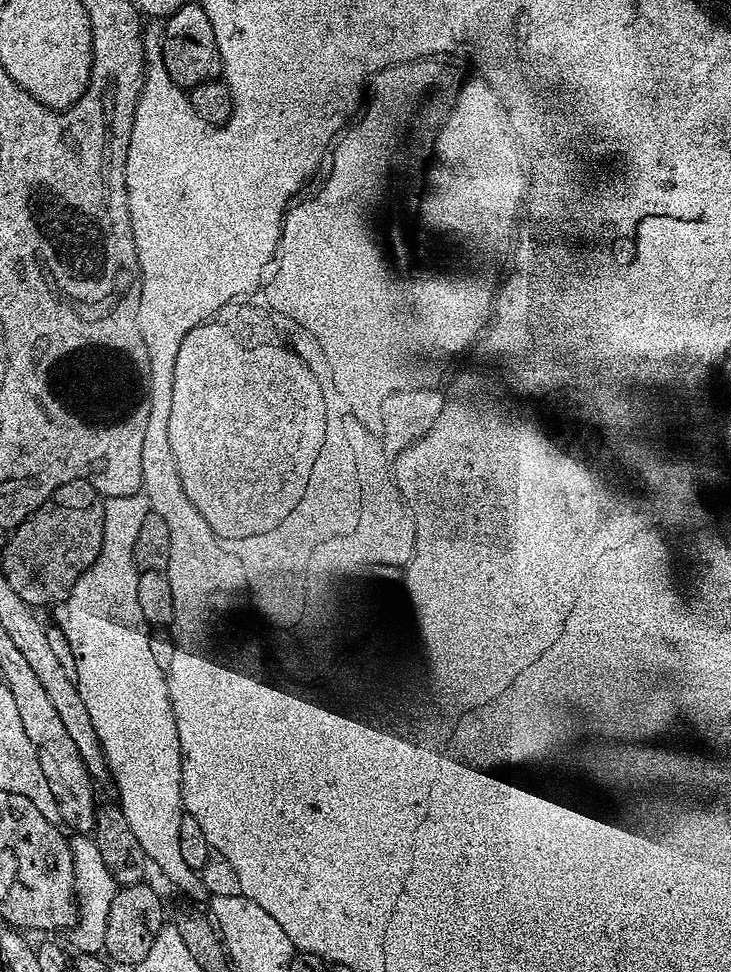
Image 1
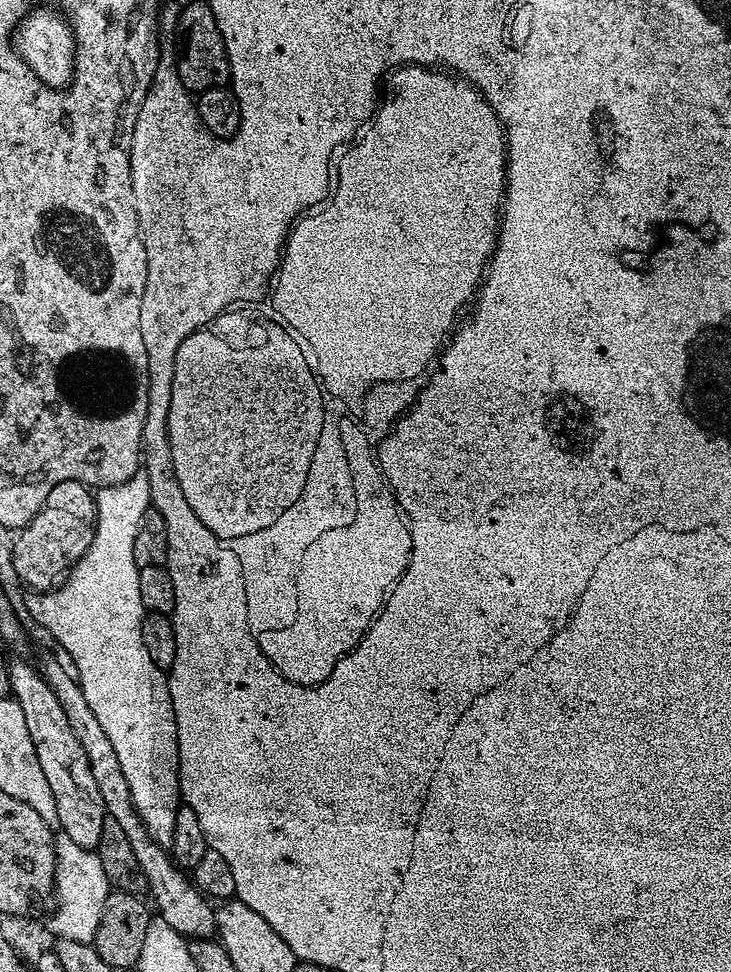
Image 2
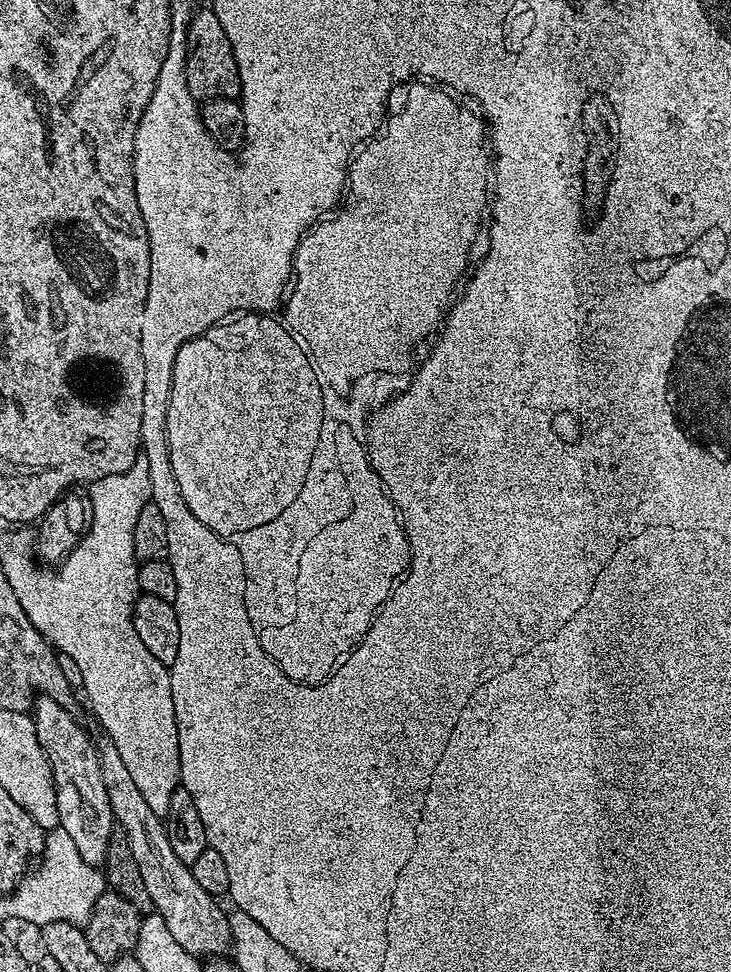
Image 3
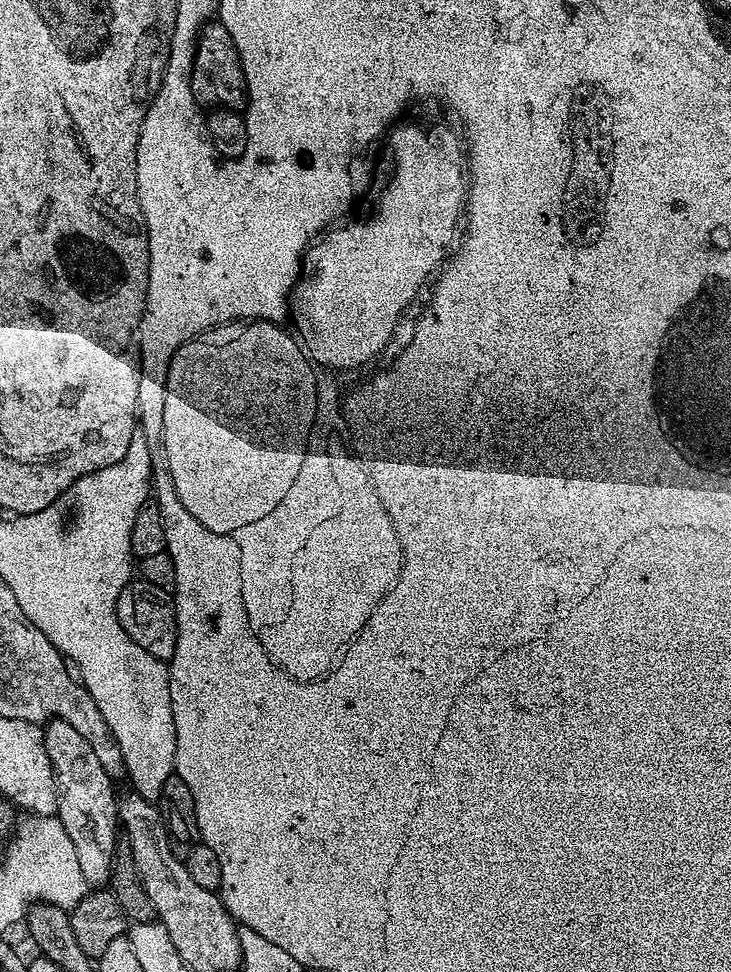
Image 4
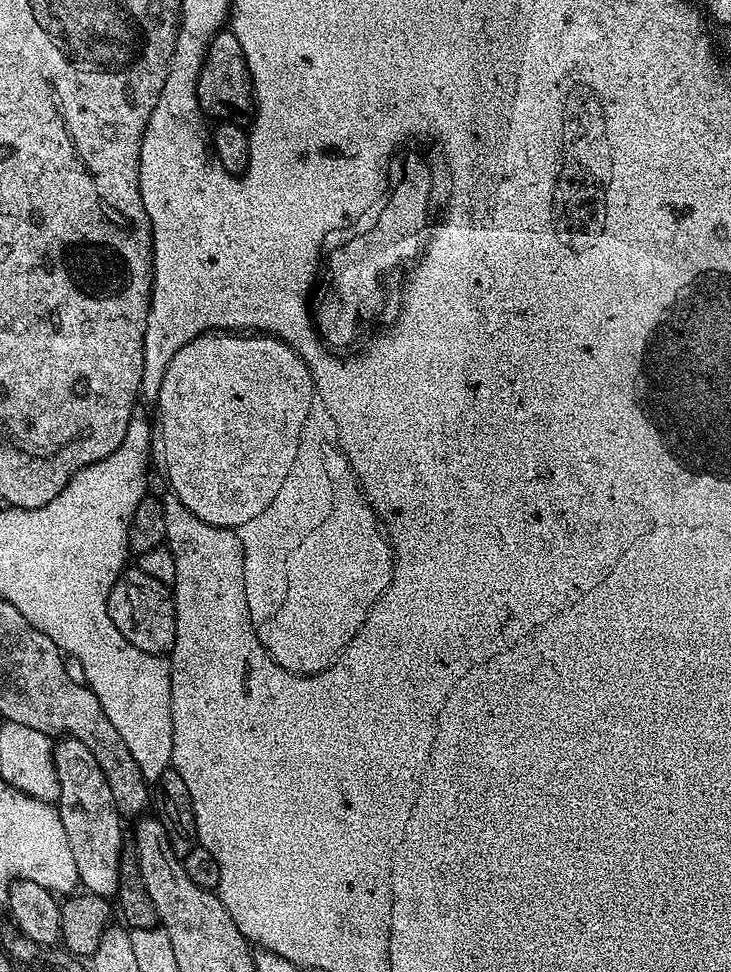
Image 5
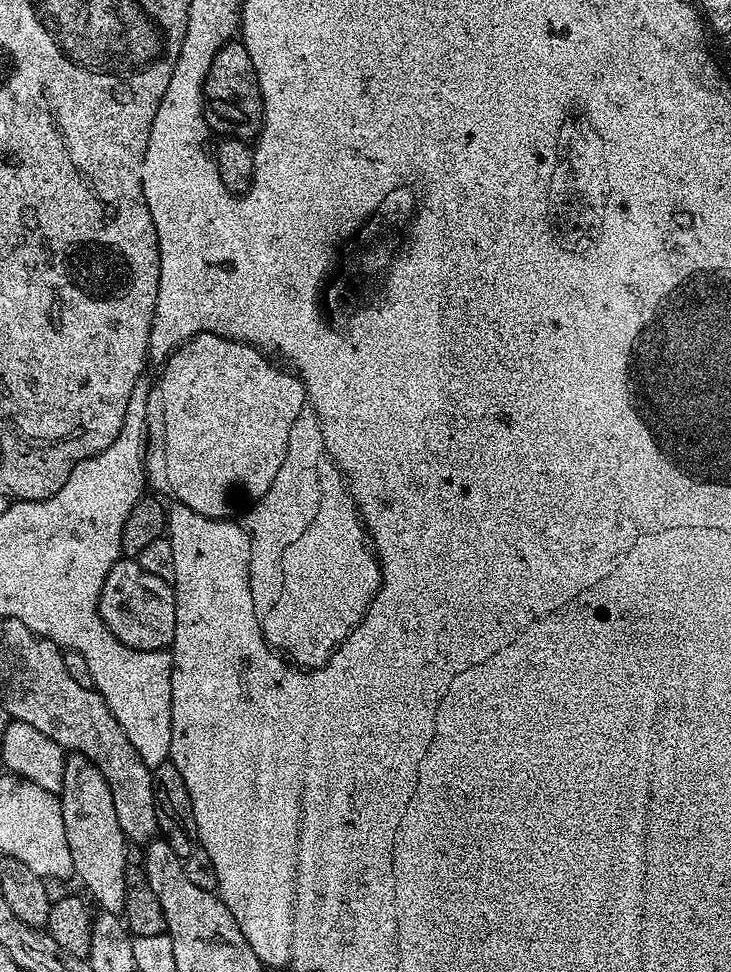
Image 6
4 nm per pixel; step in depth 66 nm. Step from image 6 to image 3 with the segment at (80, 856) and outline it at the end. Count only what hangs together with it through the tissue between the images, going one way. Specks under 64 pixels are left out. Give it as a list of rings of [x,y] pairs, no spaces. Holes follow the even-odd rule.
[[[36,696],[30,709],[36,721],[38,742],[50,762],[54,778],[59,828],[70,834],[78,854],[82,854],[86,862],[100,866],[106,858],[106,846],[114,830],[110,798],[106,798],[106,786],[102,786],[102,774],[93,737],[88,737],[87,730],[68,711],[65,705],[54,702],[49,696]]]

